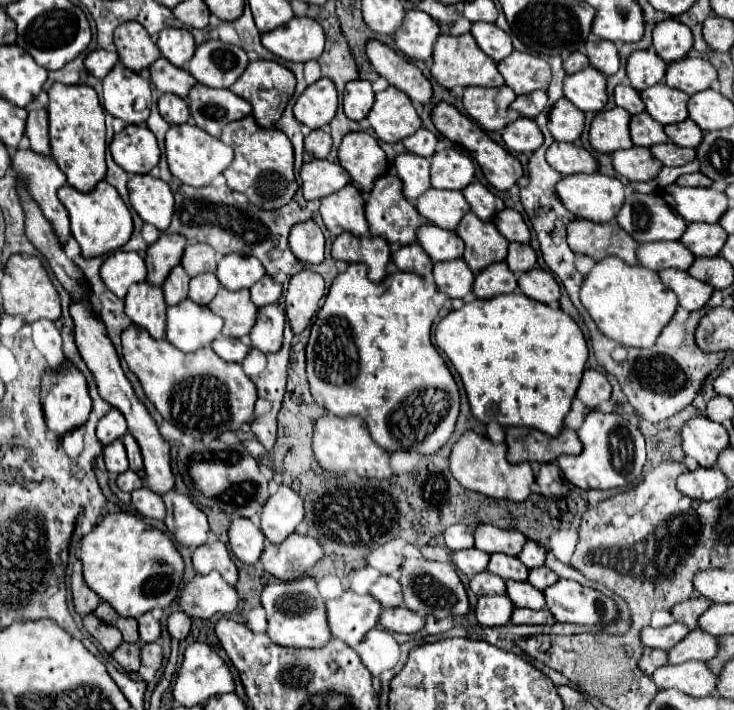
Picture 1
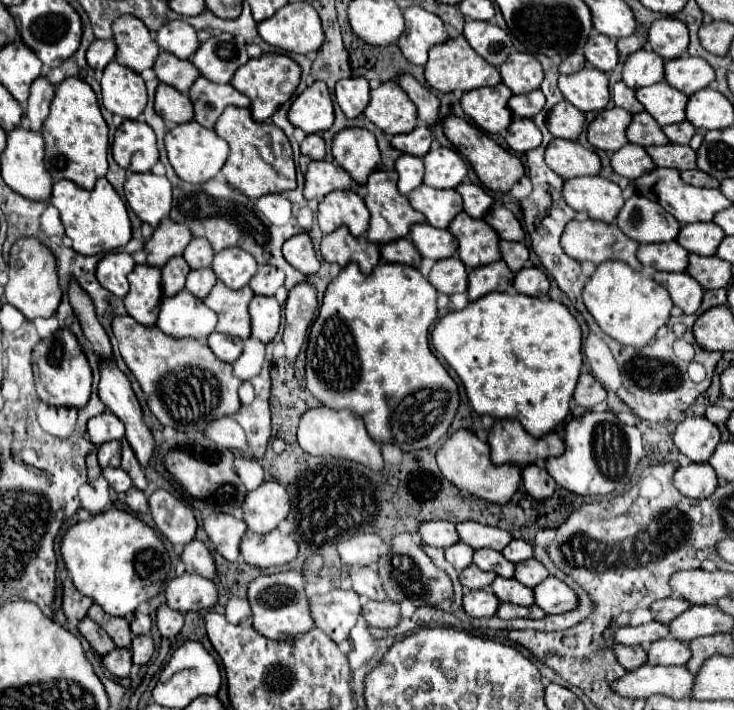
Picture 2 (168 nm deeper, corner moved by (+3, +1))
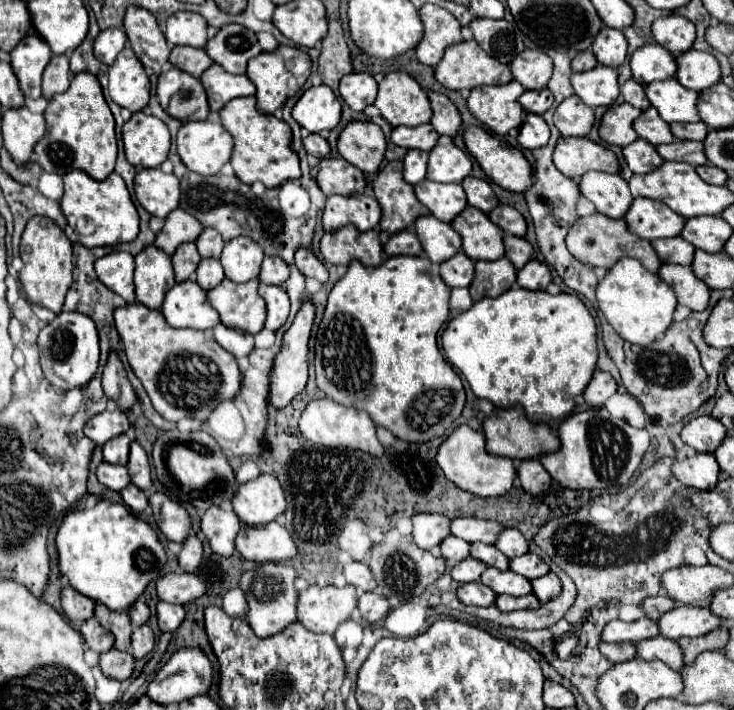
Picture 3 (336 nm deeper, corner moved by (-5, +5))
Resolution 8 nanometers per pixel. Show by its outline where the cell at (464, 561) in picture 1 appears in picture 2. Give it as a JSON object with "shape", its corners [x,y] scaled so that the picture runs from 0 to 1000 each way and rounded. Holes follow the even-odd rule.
{"shape":[[[623,765],[617,770],[609,770],[606,773],[606,787],[623,801],[623,804],[631,804],[634,799],[639,799],[644,793],[644,773],[634,765]]]}

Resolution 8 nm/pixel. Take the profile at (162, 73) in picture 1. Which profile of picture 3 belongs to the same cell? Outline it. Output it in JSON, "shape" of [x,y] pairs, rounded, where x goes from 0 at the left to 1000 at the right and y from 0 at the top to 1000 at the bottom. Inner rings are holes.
{"shape":[[[236,66],[230,86],[263,108],[274,108],[274,103],[290,92],[290,83],[282,77],[282,72],[268,66]]]}

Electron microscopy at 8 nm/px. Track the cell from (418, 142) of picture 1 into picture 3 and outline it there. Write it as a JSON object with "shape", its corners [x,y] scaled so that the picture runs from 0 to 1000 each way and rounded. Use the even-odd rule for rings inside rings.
{"shape":[[[587,173],[571,179],[538,179],[533,187],[533,199],[552,210],[574,210],[587,213],[595,204],[598,187],[590,182]]]}

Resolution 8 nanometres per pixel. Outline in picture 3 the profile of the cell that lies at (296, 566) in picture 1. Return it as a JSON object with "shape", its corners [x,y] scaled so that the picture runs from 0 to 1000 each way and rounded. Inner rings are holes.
{"shape":[[[369,734],[364,739],[331,739],[323,759],[320,773],[339,790],[347,793],[377,793],[391,790],[405,782],[405,770],[386,739]]]}

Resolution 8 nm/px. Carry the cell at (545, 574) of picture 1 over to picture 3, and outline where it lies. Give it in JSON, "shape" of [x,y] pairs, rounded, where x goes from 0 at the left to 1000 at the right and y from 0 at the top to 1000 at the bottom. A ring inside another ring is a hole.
{"shape":[[[715,779],[710,785],[696,787],[693,790],[693,801],[707,807],[707,810],[713,810],[721,818],[729,815],[729,813],[740,813],[748,804],[745,793],[734,782],[729,782],[729,779]]]}

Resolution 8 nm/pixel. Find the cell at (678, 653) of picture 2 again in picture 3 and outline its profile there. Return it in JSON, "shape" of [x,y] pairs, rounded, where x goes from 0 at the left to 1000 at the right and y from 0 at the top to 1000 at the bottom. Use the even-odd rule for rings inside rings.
{"shape":[[[898,894],[898,897],[890,897],[890,900],[871,903],[865,911],[868,911],[868,925],[876,928],[876,931],[898,928],[920,945],[925,945],[931,939],[928,911],[922,908],[922,903],[911,903],[911,900]]]}

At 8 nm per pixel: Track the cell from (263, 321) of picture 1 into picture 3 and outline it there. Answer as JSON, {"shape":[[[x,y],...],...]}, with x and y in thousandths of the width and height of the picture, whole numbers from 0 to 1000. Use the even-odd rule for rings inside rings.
{"shape":[[[353,401],[353,415],[364,427],[364,452],[361,461],[369,466],[377,466],[394,446],[394,415],[386,404],[377,401]]]}

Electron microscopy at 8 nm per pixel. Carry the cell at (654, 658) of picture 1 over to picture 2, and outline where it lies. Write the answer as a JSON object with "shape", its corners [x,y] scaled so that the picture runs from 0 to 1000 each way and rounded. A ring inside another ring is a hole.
{"shape":[[[838,908],[838,920],[841,920],[841,928],[846,931],[846,937],[854,942],[854,945],[862,945],[862,942],[871,942],[873,937],[881,934],[881,917],[871,908],[865,911],[857,911],[857,908]]]}

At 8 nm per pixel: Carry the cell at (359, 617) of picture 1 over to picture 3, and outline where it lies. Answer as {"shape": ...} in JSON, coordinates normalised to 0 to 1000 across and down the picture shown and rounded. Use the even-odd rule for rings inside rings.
{"shape":[[[421,824],[407,832],[405,846],[405,875],[413,877],[421,889],[448,892],[470,872],[475,872],[478,861],[486,855],[486,830],[478,824],[462,827],[432,827]]]}

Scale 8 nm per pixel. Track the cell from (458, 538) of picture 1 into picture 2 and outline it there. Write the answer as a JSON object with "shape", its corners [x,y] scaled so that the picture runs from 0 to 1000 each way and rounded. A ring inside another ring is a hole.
{"shape":[[[584,734],[584,737],[576,737],[571,742],[571,751],[574,751],[579,768],[598,770],[598,773],[614,770],[614,768],[628,762],[625,754],[623,754],[620,737],[614,737],[614,734]]]}

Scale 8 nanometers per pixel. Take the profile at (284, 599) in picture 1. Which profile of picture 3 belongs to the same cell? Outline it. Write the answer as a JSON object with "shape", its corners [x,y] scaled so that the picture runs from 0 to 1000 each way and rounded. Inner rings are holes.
{"shape":[[[361,793],[350,796],[347,801],[339,801],[328,810],[326,827],[334,835],[339,861],[337,861],[337,877],[345,886],[350,897],[369,897],[396,880],[405,869],[405,832],[399,827],[402,801],[396,796],[386,793]]]}

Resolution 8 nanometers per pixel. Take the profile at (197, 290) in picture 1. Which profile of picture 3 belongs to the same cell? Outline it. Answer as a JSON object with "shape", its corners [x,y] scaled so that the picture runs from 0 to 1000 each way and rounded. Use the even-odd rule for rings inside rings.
{"shape":[[[277,365],[271,373],[268,373],[268,382],[266,382],[266,396],[274,401],[274,407],[285,410],[290,404],[296,404],[301,396],[304,396],[304,376],[298,370],[298,365]]]}

